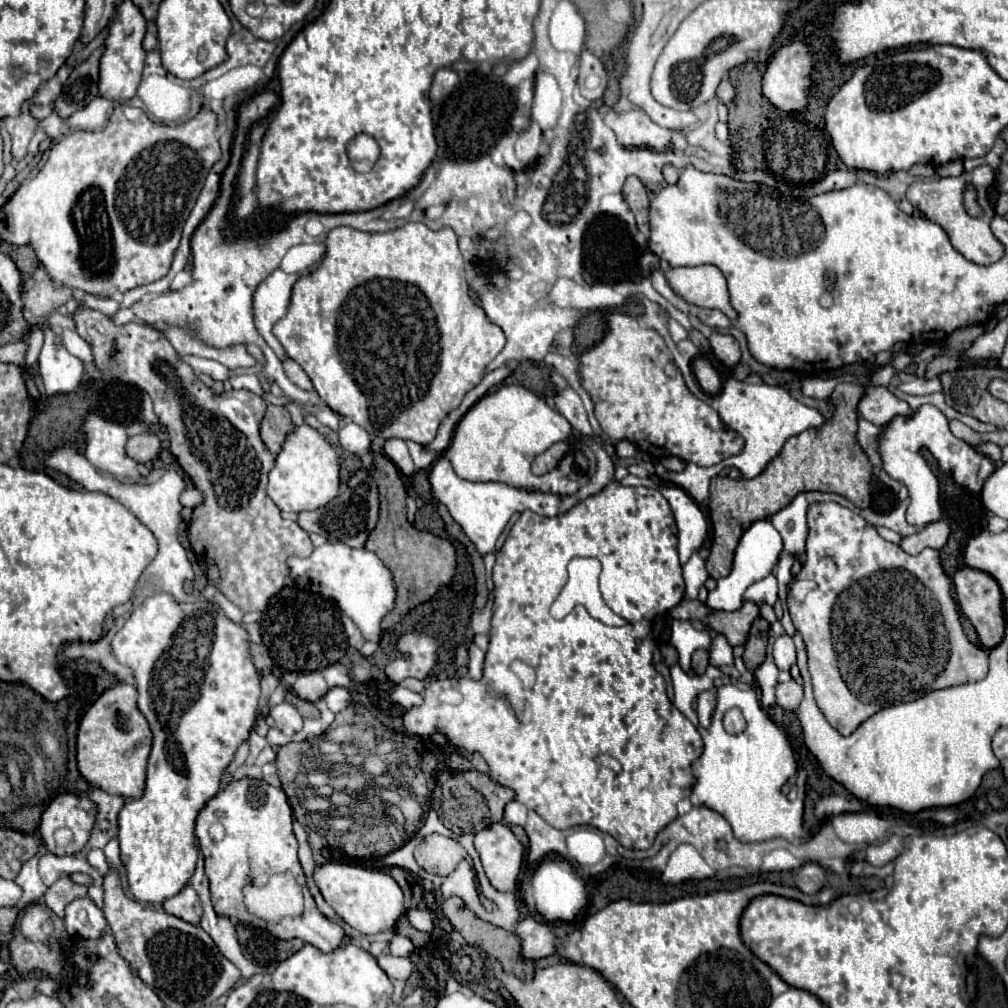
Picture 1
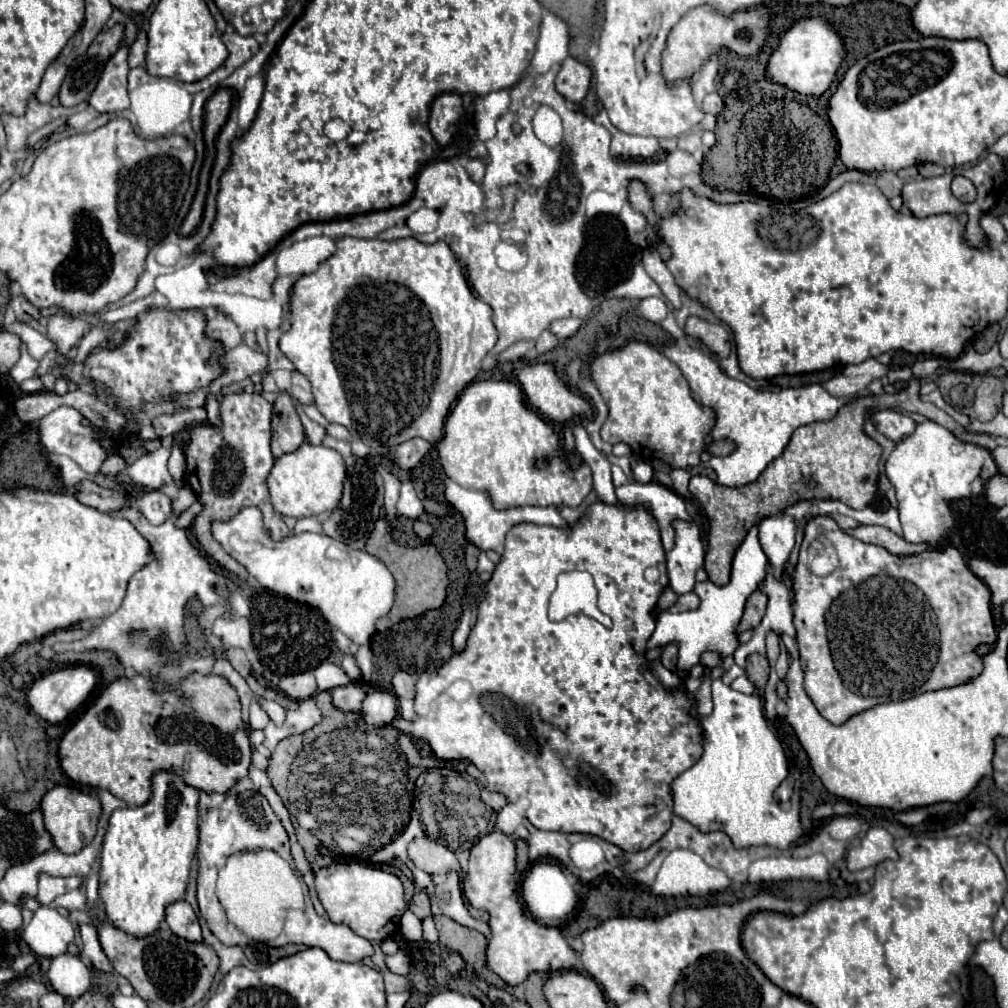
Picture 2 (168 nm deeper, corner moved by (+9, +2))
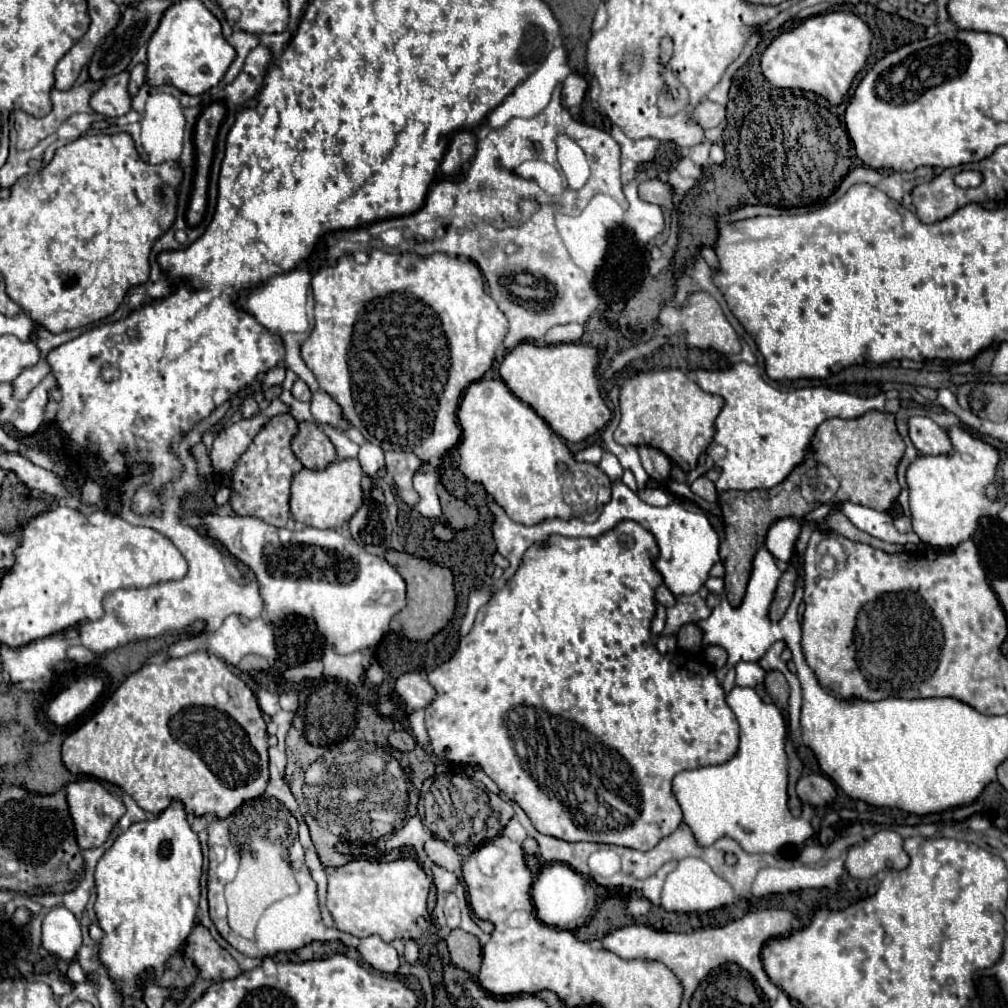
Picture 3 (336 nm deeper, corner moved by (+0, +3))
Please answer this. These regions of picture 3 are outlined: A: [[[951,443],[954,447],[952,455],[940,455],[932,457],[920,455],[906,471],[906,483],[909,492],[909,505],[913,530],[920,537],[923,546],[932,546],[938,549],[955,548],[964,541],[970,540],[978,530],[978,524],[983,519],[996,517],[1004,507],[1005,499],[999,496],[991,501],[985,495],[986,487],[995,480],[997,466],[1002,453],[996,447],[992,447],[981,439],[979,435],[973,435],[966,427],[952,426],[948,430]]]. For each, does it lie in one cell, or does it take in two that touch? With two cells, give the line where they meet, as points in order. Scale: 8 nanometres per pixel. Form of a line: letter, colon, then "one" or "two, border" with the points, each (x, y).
A: one

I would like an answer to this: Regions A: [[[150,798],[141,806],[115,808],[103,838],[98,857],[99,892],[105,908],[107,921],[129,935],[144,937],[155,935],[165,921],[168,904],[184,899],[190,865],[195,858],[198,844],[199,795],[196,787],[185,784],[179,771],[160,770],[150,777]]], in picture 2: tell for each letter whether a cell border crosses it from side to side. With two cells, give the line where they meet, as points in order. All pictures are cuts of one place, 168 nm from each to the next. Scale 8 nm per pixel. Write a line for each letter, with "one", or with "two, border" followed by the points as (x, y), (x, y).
A: one

